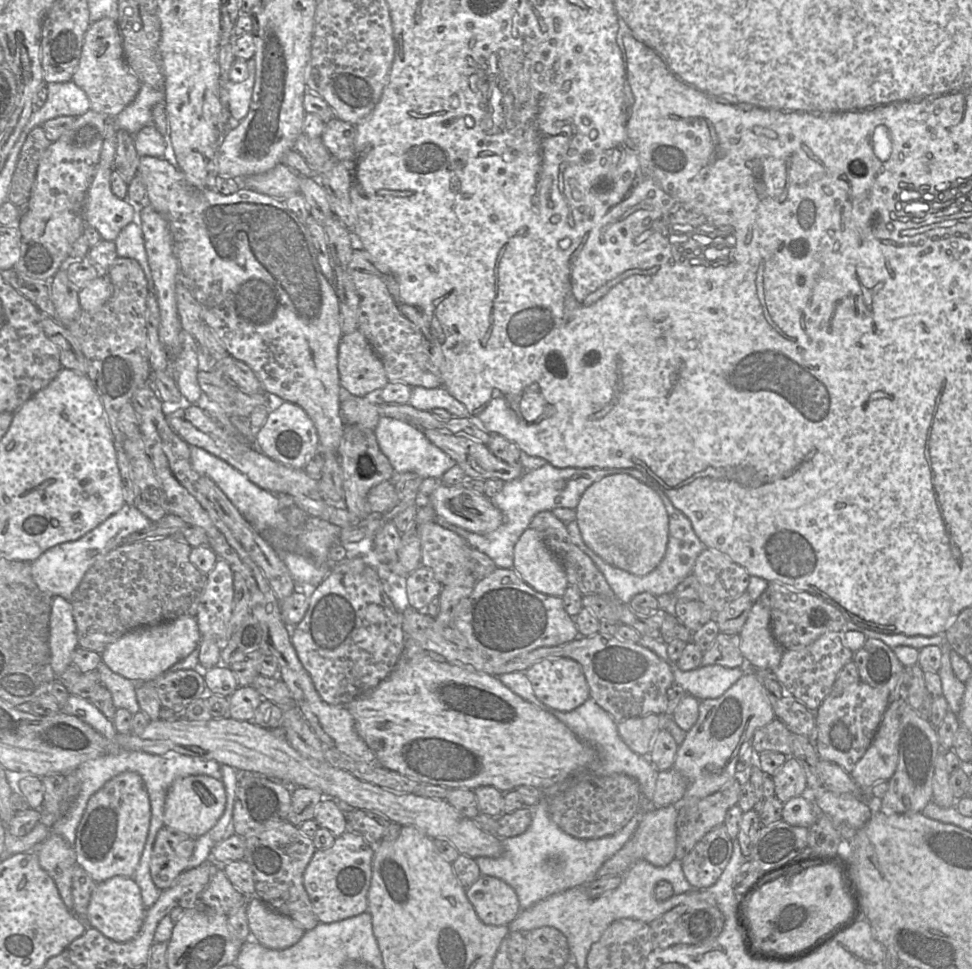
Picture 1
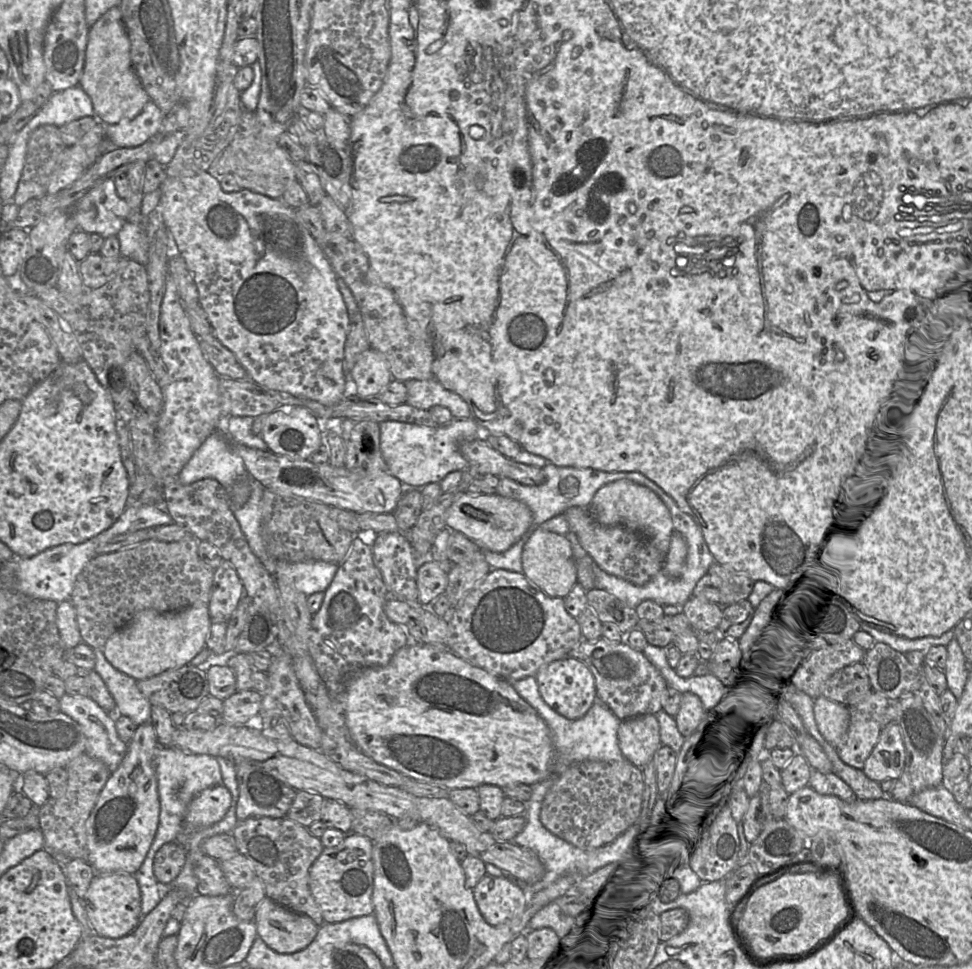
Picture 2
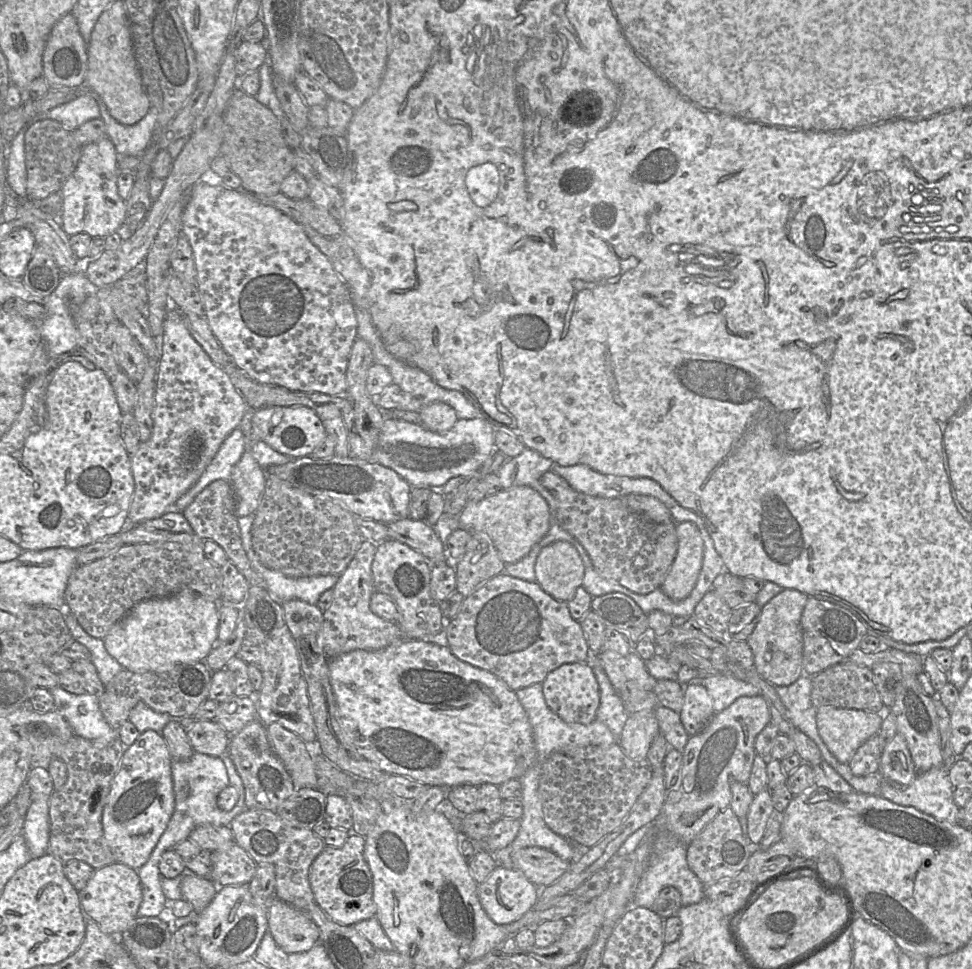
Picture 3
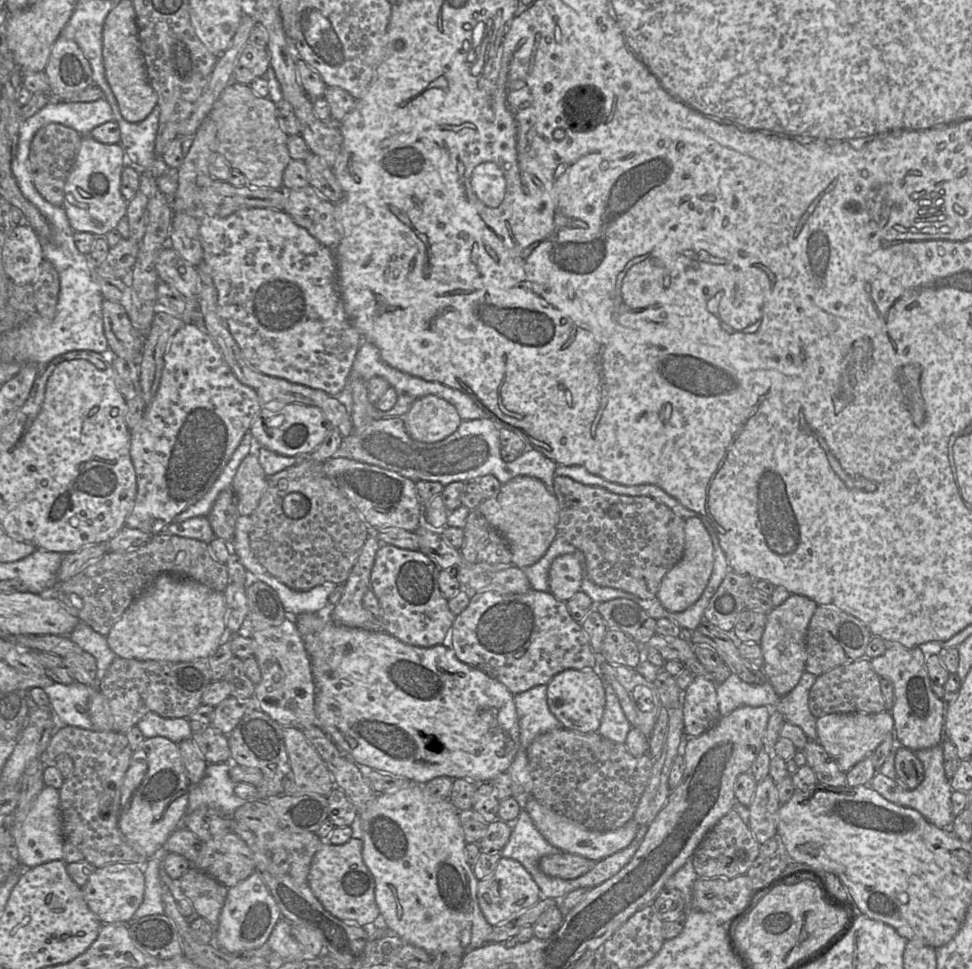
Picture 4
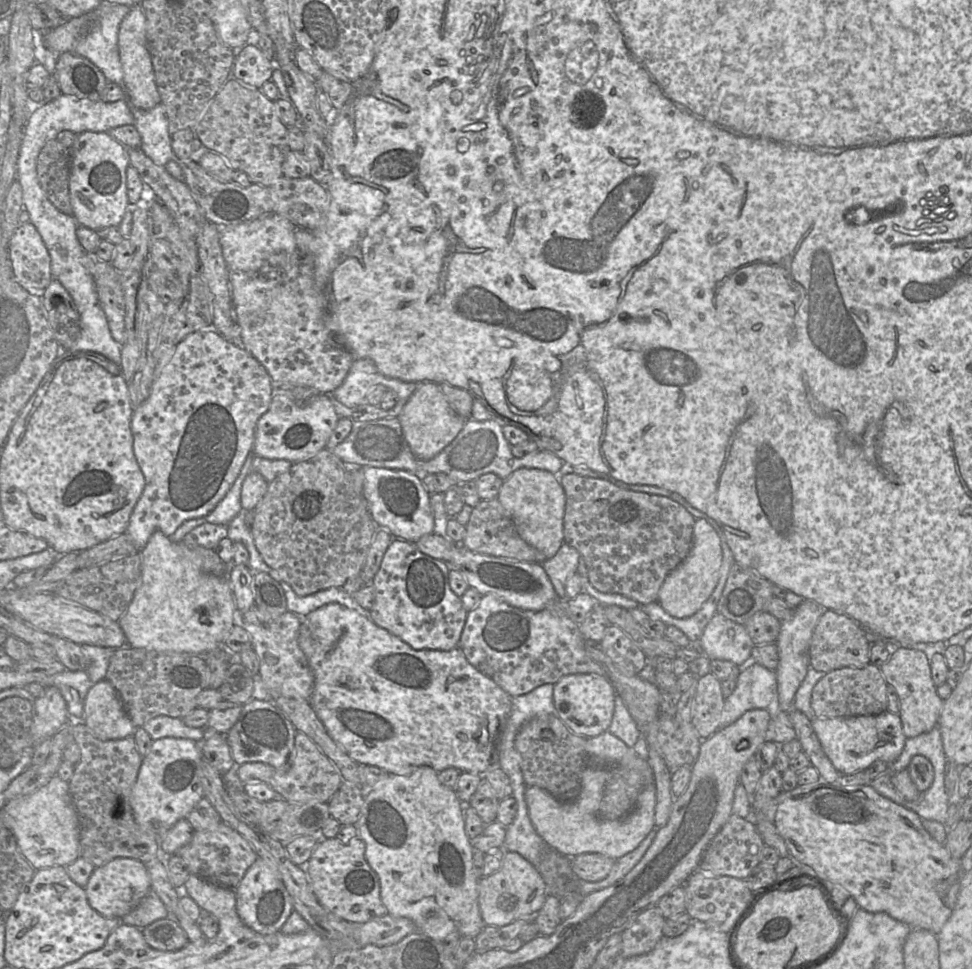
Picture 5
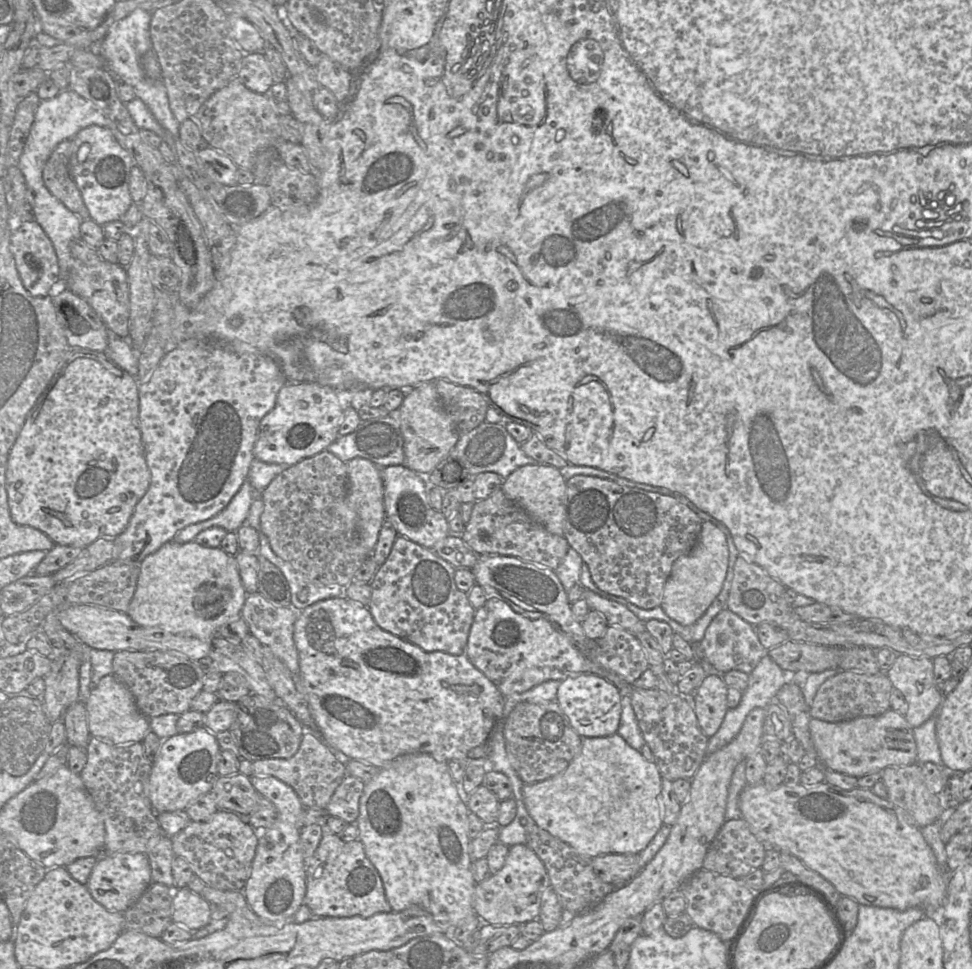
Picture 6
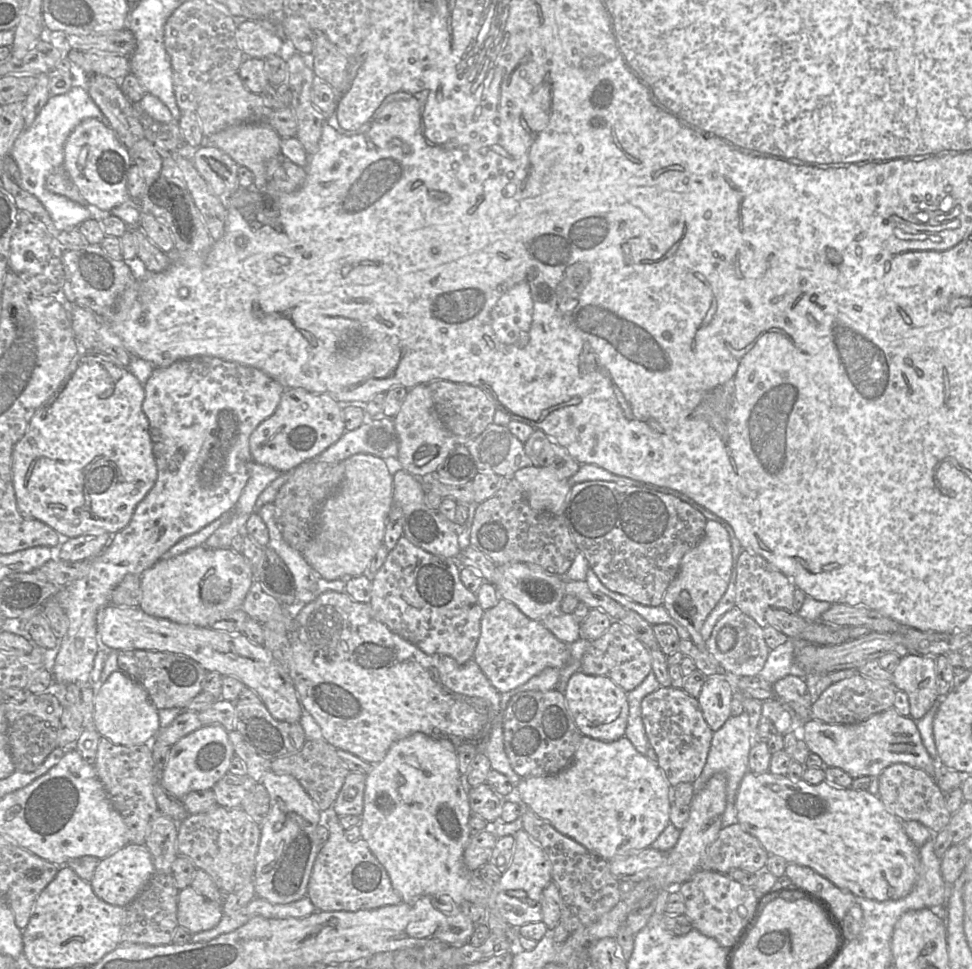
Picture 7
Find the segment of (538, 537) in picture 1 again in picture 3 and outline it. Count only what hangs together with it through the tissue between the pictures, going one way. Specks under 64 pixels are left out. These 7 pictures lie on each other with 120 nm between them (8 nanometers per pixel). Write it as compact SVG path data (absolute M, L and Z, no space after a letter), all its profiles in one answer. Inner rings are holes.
M558 540L541 549L535 562L535 576L545 592L568 602L582 586L584 564L570 542Z

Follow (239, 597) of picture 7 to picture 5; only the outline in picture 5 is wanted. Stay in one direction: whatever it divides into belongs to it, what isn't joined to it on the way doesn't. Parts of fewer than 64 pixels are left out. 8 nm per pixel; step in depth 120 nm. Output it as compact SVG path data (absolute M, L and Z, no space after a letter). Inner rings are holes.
M155 531L151 535L147 544L141 551L139 551L139 553L141 554L140 583L134 593L134 597L130 602L128 609L118 620L118 624L126 637L127 645L132 648L143 648L146 650L153 650L158 652L176 652L195 655L203 655L215 649L223 648L224 641L226 640L232 627L237 625L238 616L240 616L240 613L236 610L235 599L227 576L216 576L204 572L202 570L202 559L197 552L195 552L191 547L184 544L183 542L172 541L169 537L165 536L160 531Z

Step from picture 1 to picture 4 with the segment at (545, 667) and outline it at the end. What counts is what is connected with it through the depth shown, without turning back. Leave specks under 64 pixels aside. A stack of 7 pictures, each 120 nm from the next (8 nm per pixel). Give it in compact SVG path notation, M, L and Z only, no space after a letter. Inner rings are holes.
M566 669L547 684L547 702L562 727L580 733L598 732L606 702L603 680L595 669Z

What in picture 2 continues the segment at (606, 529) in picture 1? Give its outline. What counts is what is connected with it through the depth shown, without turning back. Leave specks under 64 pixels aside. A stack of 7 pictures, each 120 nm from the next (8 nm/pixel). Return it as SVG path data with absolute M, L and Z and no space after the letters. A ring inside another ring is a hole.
M628 479L610 482L595 493L588 510L603 525L621 525L650 539L666 558L674 531L672 517L659 495L647 486Z

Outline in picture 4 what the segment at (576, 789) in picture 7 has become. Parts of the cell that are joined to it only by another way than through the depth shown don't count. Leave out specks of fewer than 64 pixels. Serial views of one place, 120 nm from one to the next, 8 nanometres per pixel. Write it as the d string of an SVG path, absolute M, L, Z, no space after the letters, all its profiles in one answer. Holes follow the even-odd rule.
M530 797L526 808L535 827L551 845L563 853L579 855L595 863L628 847L640 827L638 823L631 819L615 830L606 832L589 830L565 816L542 806L534 797Z

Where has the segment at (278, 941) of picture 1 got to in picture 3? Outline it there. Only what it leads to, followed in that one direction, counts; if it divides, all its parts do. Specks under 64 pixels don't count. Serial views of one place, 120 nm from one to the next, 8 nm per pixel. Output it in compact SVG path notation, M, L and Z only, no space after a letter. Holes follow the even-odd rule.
M273 897L266 905L268 932L286 953L310 950L319 940L319 929L302 911Z

